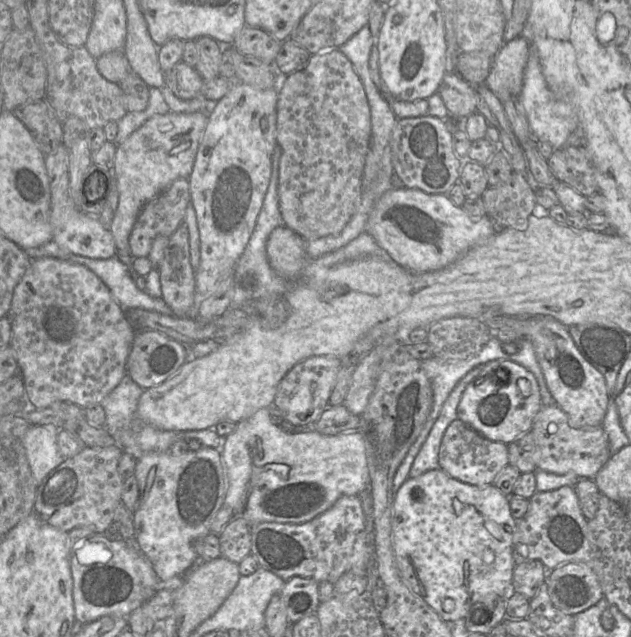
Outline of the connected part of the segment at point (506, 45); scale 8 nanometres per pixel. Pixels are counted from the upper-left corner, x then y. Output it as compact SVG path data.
M518 35L504 42L493 56L484 84L501 103L517 98L520 94L528 51L528 41L522 35Z

